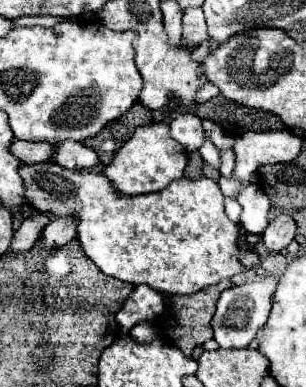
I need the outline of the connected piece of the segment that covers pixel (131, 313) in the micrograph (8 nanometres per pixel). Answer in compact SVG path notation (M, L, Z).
M137 285L131 295L125 299L121 311L117 313L117 323L123 333L129 333L141 321L151 321L165 311L163 295L151 289L149 285Z

